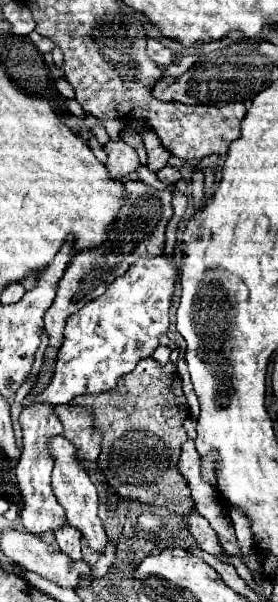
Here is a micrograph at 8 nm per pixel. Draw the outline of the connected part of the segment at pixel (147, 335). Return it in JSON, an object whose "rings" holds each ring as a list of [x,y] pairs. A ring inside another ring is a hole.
{"rings":[[[165,254],[157,258],[141,258],[119,276],[101,298],[87,302],[79,312],[71,314],[51,384],[35,400],[25,398],[21,408],[33,402],[51,406],[69,404],[75,396],[113,390],[123,374],[131,372],[141,358],[153,354],[159,346],[159,336],[169,330],[169,308],[175,280],[177,268]]]}

